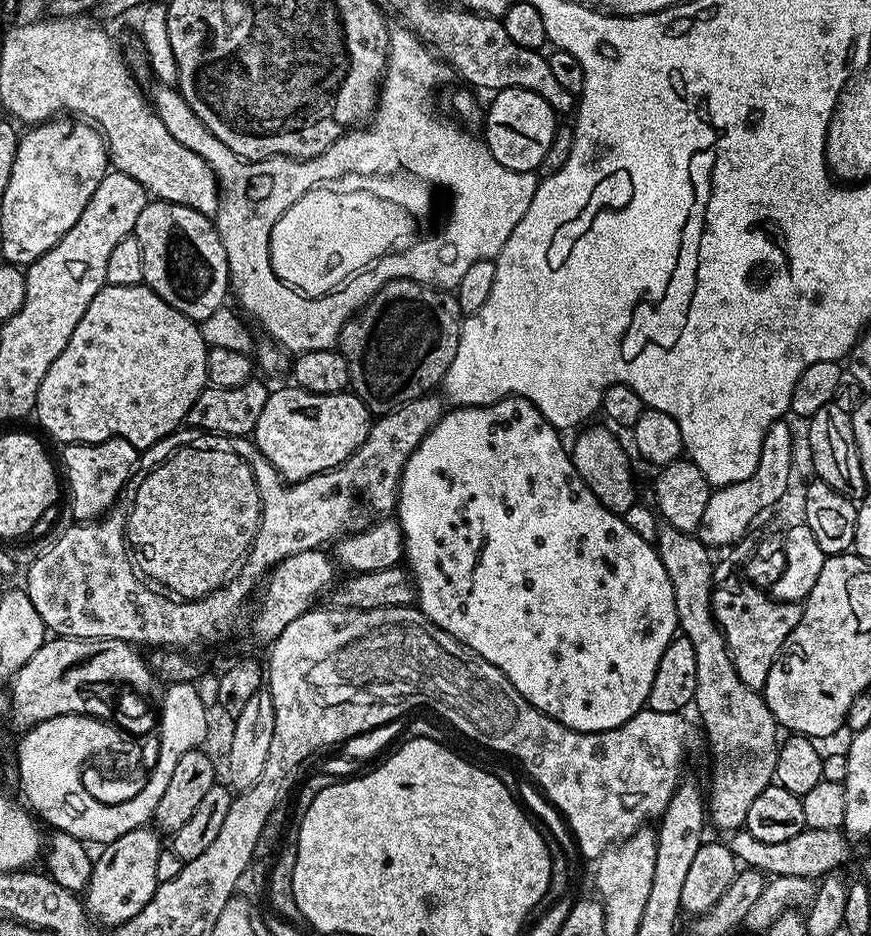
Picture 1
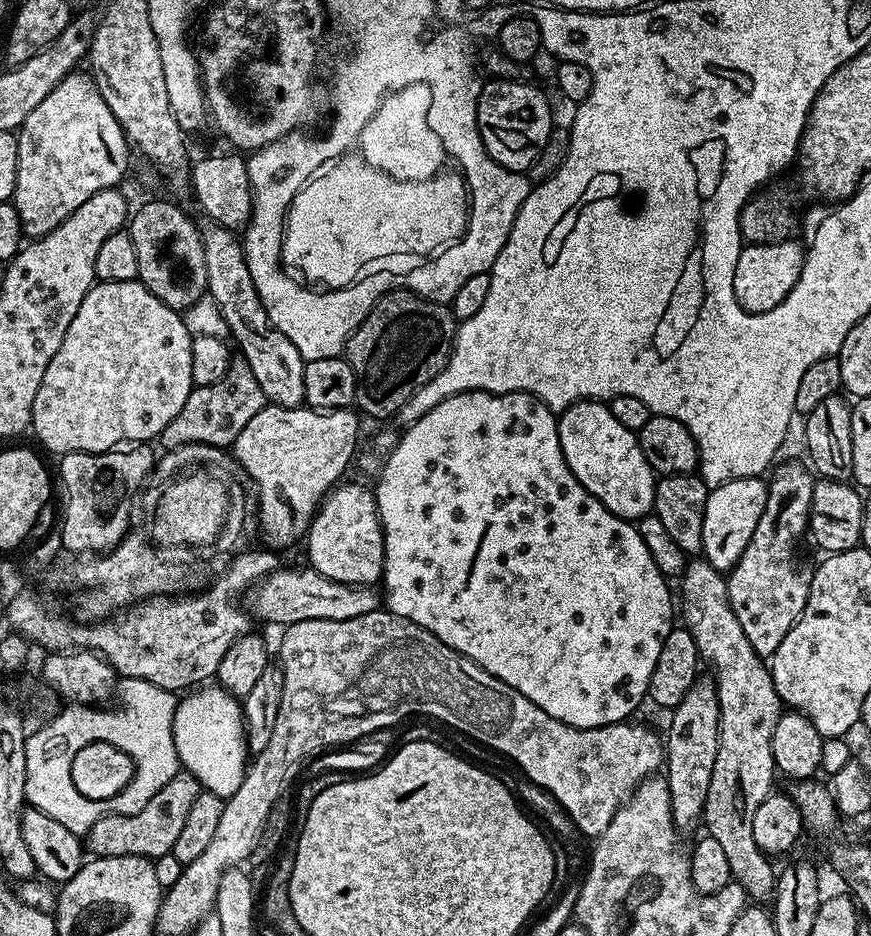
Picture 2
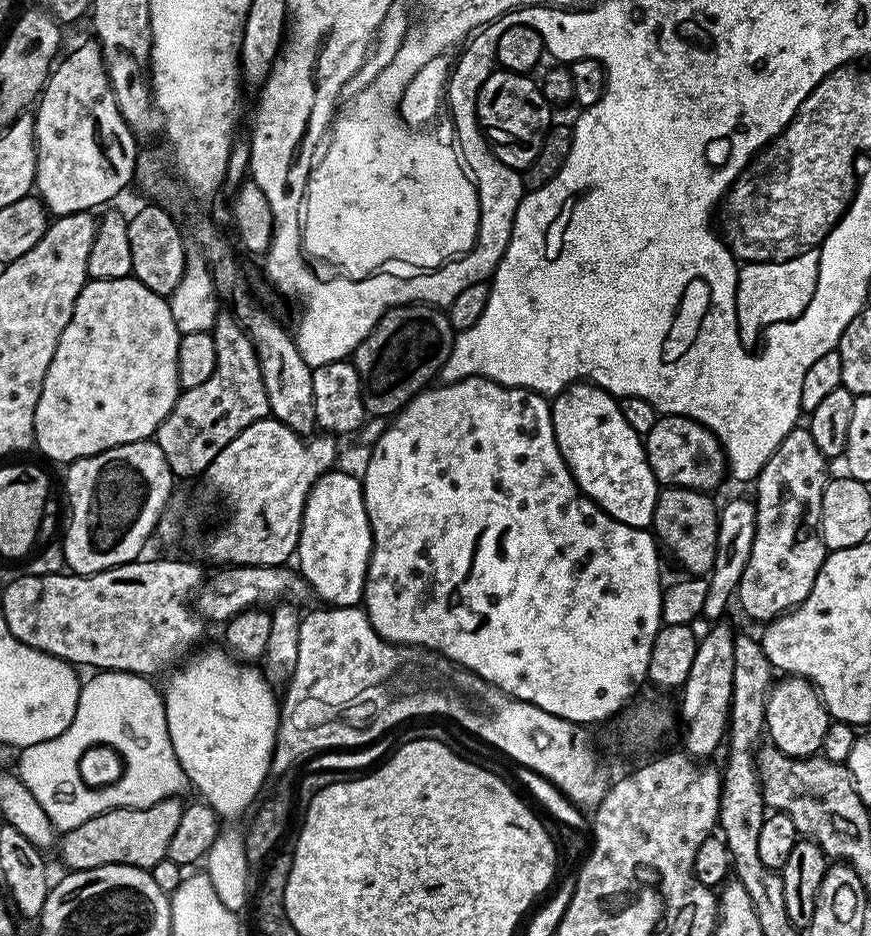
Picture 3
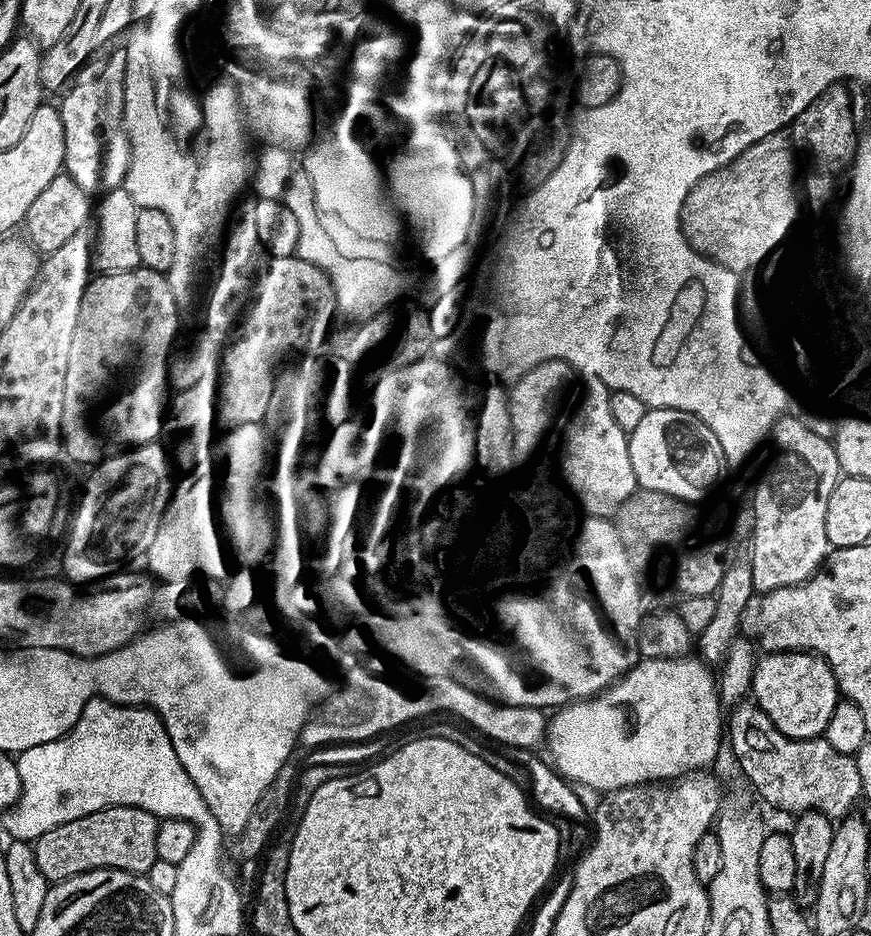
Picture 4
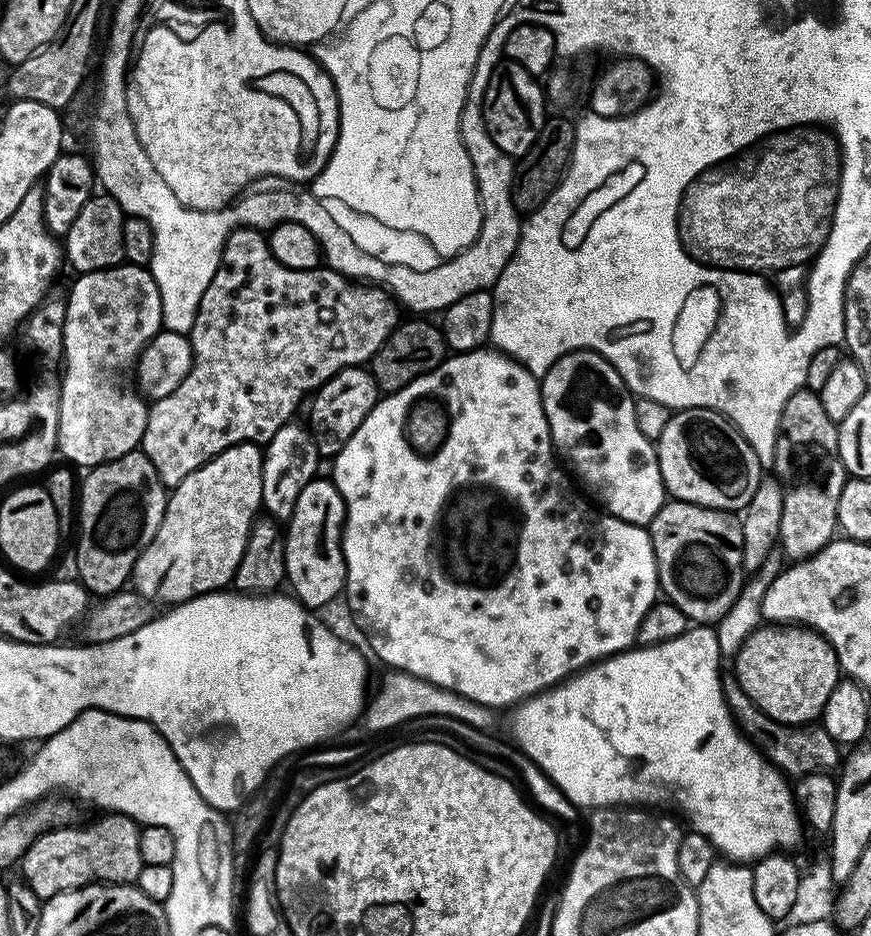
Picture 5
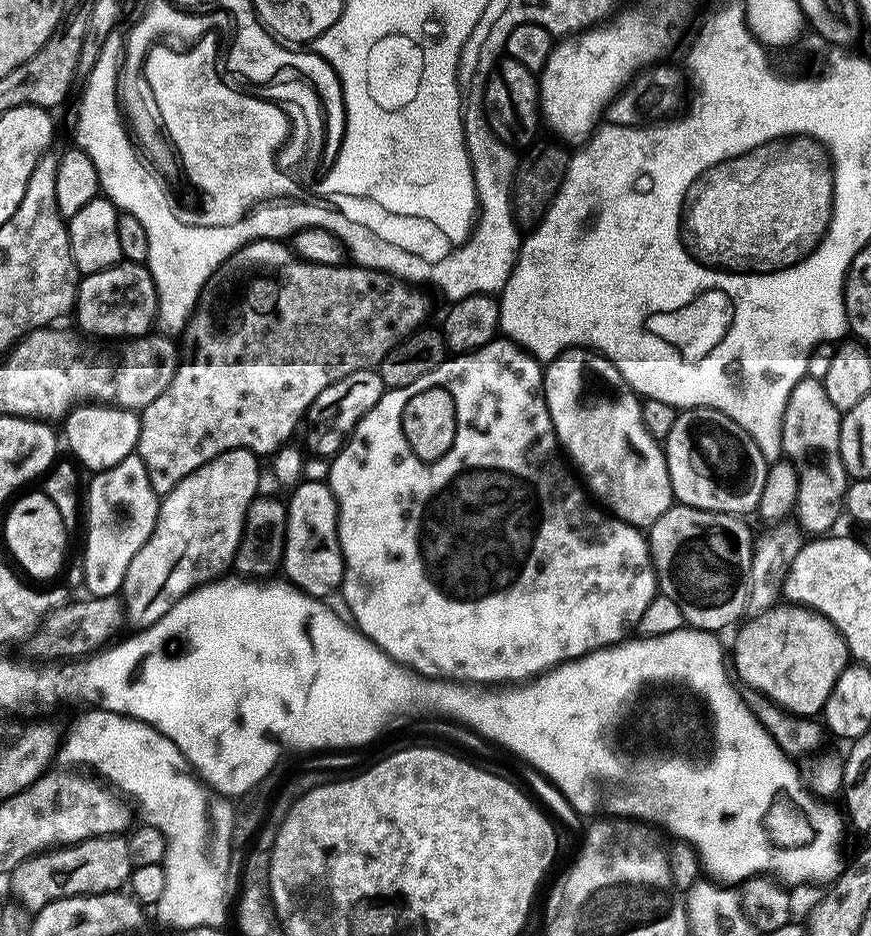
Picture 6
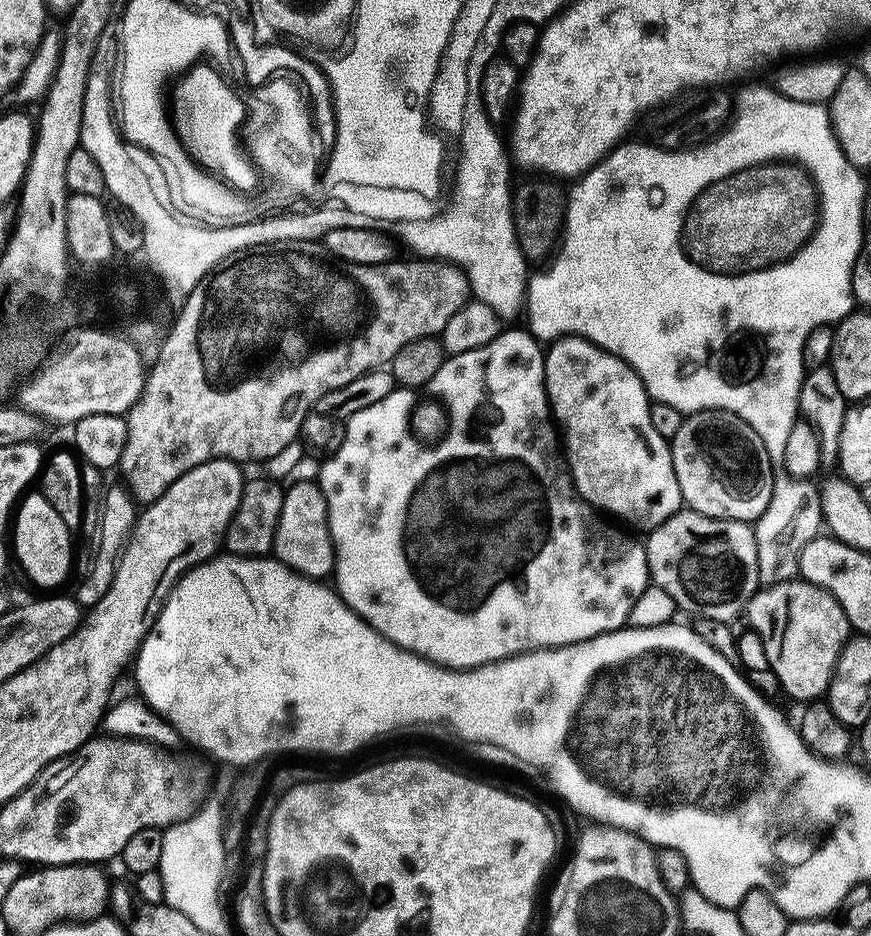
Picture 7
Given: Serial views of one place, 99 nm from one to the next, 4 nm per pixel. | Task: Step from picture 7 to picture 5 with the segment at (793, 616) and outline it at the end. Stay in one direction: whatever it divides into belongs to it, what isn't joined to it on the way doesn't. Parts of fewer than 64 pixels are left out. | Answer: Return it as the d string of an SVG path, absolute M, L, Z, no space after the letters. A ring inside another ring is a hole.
M763 626L757 632L749 631L744 638L744 644L737 650L734 663L736 663L736 669L734 669L734 675L736 680L742 686L742 690L746 690L746 694L756 704L757 709L762 713L765 712L765 717L768 720L777 720L783 724L795 724L797 726L802 724L813 723L823 713L826 702L830 698L830 694L834 690L834 686L839 684L842 679L842 673L840 670L840 663L838 658L834 654L834 650L830 646L830 642L825 636L821 636L819 632L813 632L812 629L803 626Z

